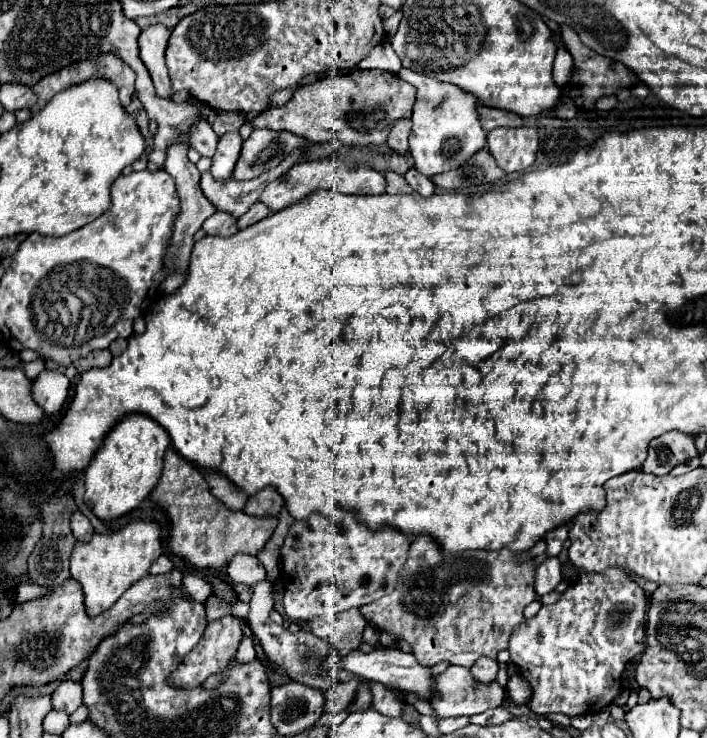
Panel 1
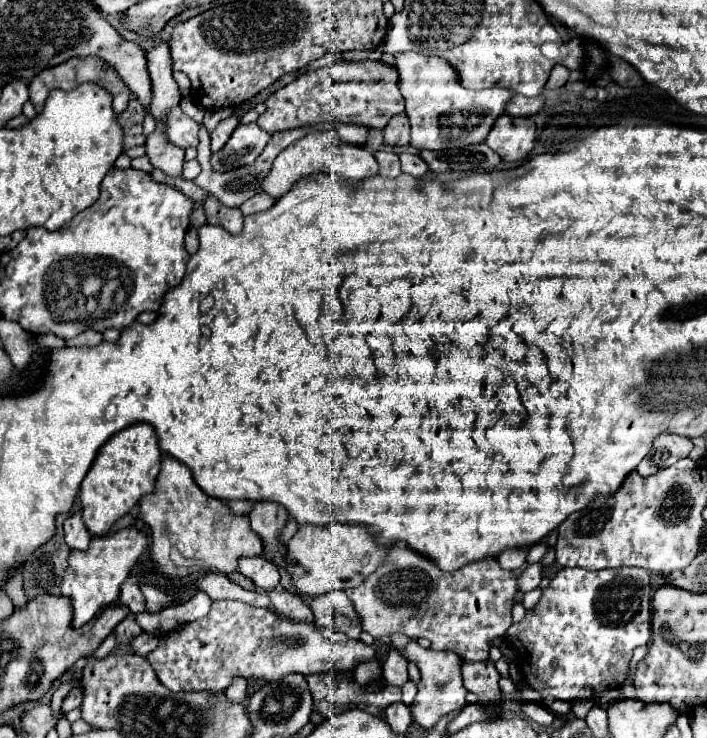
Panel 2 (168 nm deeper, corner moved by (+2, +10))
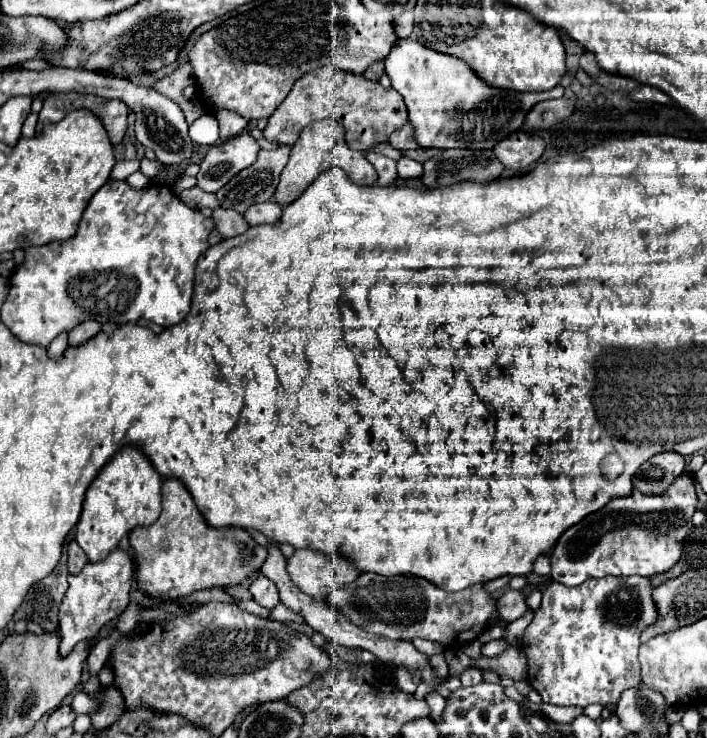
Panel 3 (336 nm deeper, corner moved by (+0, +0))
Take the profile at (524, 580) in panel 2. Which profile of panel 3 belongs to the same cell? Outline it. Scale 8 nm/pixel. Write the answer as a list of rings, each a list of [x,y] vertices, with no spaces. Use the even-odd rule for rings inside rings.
[[[508,589],[500,599],[498,599],[498,611],[500,611],[500,619],[506,621],[514,621],[518,617],[522,617],[526,613],[526,595],[522,591],[514,591]]]

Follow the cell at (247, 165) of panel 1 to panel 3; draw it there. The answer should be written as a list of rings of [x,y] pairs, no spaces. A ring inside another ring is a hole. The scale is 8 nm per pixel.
[[[250,133],[236,135],[216,147],[212,147],[200,163],[198,187],[204,191],[218,191],[236,173],[250,167],[258,159],[260,145]]]

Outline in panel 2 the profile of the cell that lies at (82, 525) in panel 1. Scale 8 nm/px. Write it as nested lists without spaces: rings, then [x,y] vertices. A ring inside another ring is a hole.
[[[74,513],[64,521],[64,541],[70,549],[78,549],[78,551],[86,551],[88,543],[90,543],[90,533],[82,523],[82,515]]]

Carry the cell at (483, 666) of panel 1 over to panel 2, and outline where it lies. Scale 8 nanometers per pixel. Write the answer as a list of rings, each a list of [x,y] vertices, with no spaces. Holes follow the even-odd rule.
[[[478,661],[478,663],[462,663],[462,679],[464,687],[470,693],[476,693],[478,705],[484,707],[492,719],[500,717],[500,705],[504,703],[502,691],[498,687],[498,671],[494,663],[490,661]]]

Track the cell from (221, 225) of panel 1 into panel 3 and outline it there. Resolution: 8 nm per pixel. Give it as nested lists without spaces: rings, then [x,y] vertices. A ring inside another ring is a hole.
[[[216,207],[216,209],[214,209],[212,221],[214,221],[214,225],[216,225],[216,231],[218,231],[224,239],[236,237],[236,235],[244,233],[244,231],[250,227],[238,211],[222,209],[222,207]]]

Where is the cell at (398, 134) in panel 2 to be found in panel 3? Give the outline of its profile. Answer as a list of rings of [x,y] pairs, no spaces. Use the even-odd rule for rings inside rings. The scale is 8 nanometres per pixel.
[[[408,125],[396,129],[392,135],[390,135],[390,145],[394,149],[416,149],[418,143],[414,141],[414,129]]]

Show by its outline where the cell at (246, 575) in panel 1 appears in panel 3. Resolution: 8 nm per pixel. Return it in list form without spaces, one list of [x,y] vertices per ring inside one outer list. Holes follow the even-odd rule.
[[[258,575],[252,585],[250,585],[250,593],[254,595],[254,601],[266,609],[272,609],[278,603],[278,589],[274,587],[274,583],[270,579],[266,579],[264,575]]]

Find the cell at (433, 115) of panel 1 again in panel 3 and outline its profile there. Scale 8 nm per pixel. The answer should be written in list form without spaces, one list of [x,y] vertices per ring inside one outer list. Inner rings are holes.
[[[400,39],[384,59],[392,87],[404,97],[408,119],[420,147],[492,149],[506,135],[518,131],[530,107],[564,95],[562,85],[542,93],[516,93],[486,85],[460,59],[442,55],[420,43]]]

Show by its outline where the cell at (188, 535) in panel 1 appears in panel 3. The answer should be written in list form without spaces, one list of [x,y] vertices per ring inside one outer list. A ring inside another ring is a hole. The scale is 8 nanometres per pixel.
[[[178,479],[164,481],[162,497],[162,515],[152,525],[136,527],[130,533],[130,545],[138,559],[136,583],[140,591],[164,599],[186,597],[198,589],[240,585],[260,571],[268,551],[246,529],[208,525]]]

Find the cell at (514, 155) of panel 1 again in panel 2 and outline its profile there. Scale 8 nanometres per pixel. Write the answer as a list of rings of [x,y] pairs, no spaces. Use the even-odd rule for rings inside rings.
[[[510,115],[498,117],[486,139],[490,149],[494,149],[504,161],[520,161],[528,157],[528,153],[534,149],[534,141],[534,123],[530,119],[518,119]]]

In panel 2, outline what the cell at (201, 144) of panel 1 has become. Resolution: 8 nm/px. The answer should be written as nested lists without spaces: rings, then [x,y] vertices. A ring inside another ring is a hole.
[[[180,107],[168,111],[168,115],[164,117],[164,135],[172,145],[180,149],[196,147],[198,131],[200,131],[200,125],[194,119],[186,117]]]

